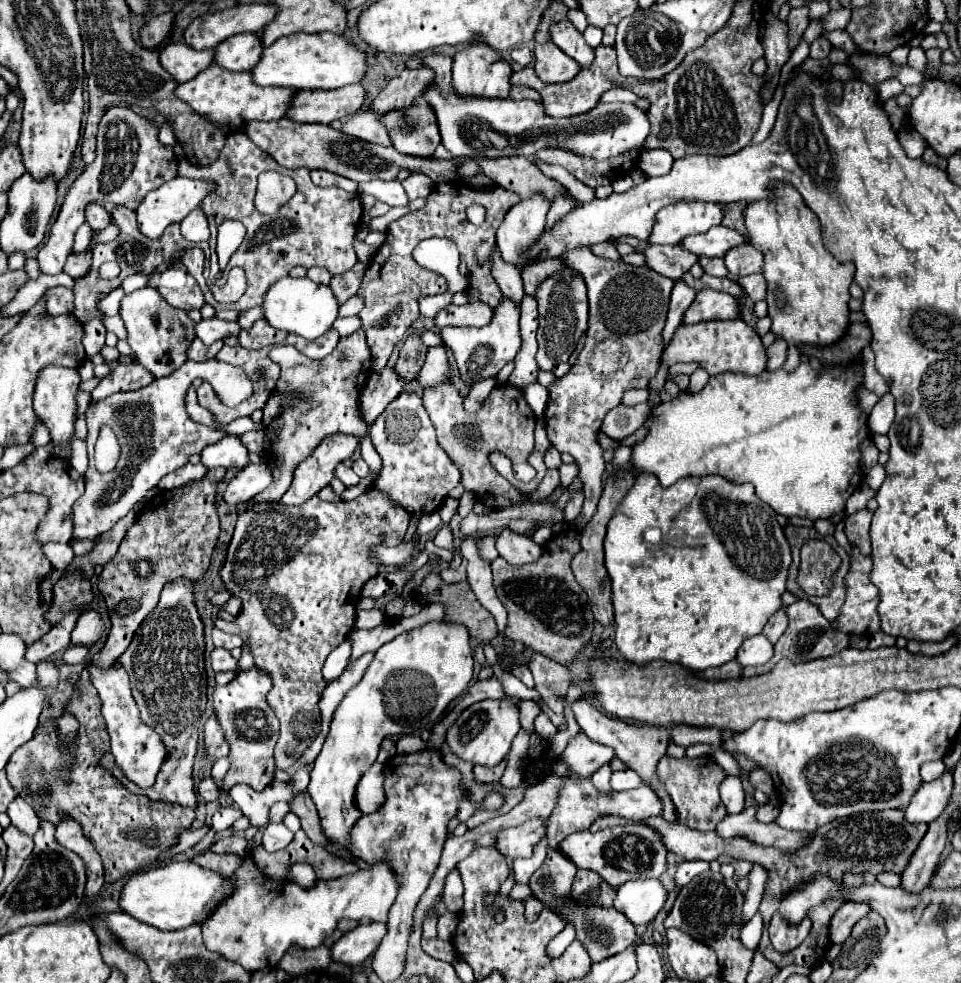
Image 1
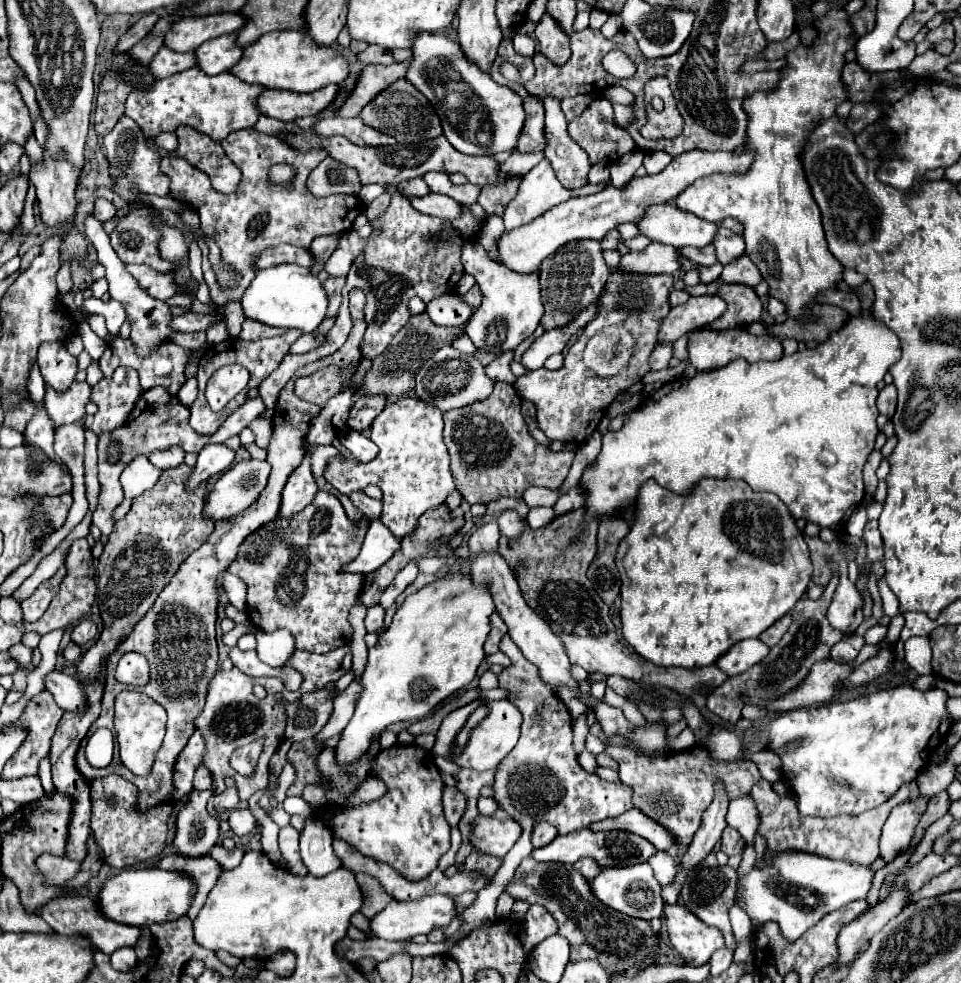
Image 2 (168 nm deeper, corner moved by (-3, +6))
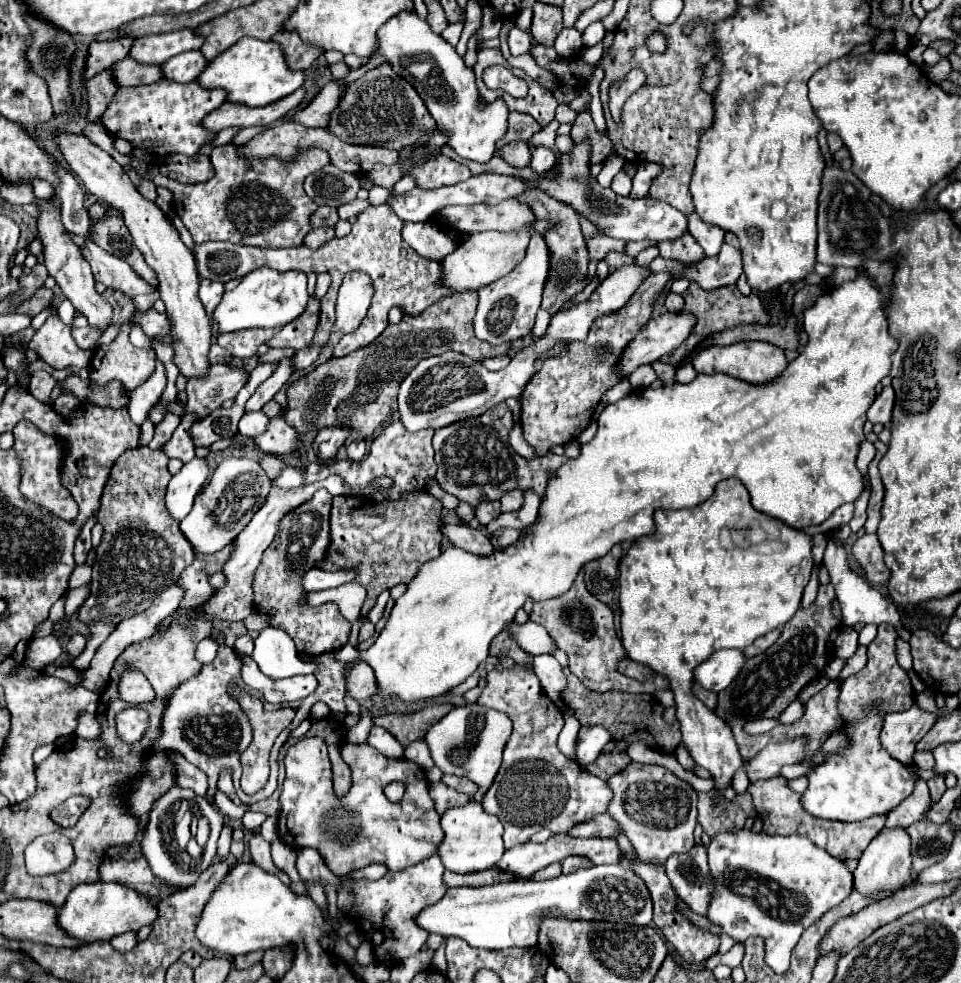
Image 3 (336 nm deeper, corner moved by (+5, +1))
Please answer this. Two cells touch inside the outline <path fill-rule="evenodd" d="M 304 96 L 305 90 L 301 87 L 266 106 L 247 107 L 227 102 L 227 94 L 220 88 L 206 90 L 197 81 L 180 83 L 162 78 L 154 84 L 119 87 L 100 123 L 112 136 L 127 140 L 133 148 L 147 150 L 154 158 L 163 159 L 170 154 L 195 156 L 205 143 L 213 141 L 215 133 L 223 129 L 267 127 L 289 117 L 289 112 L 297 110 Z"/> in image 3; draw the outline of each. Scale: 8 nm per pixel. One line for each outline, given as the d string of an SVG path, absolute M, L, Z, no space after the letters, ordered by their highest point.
M162 78L154 84L119 87L100 123L112 136L127 140L133 148L147 150L154 158L170 154L195 156L215 135L204 128L202 119L221 106L226 97L225 90L206 90L197 81L180 83Z
M301 87L281 100L262 107L247 107L224 101L214 112L210 112L202 119L202 125L214 133L231 127L239 129L249 126L267 127L281 118L289 117L289 112L297 110L304 96L305 90Z

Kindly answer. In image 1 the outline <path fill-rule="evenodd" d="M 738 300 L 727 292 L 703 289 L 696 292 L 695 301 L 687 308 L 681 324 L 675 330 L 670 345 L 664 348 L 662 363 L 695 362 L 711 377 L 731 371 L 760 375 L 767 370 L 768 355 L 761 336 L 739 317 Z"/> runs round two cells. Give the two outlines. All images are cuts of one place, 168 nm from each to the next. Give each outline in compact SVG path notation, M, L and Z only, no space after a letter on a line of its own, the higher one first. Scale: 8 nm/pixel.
M703 289L696 292L695 301L683 314L681 324L735 319L739 317L738 306L738 300L727 292Z
M740 317L731 320L702 321L694 325L680 324L670 345L664 348L662 363L672 366L680 362L694 361L711 377L716 377L725 371L760 375L767 370L768 363L768 355L761 339L756 329L750 327Z

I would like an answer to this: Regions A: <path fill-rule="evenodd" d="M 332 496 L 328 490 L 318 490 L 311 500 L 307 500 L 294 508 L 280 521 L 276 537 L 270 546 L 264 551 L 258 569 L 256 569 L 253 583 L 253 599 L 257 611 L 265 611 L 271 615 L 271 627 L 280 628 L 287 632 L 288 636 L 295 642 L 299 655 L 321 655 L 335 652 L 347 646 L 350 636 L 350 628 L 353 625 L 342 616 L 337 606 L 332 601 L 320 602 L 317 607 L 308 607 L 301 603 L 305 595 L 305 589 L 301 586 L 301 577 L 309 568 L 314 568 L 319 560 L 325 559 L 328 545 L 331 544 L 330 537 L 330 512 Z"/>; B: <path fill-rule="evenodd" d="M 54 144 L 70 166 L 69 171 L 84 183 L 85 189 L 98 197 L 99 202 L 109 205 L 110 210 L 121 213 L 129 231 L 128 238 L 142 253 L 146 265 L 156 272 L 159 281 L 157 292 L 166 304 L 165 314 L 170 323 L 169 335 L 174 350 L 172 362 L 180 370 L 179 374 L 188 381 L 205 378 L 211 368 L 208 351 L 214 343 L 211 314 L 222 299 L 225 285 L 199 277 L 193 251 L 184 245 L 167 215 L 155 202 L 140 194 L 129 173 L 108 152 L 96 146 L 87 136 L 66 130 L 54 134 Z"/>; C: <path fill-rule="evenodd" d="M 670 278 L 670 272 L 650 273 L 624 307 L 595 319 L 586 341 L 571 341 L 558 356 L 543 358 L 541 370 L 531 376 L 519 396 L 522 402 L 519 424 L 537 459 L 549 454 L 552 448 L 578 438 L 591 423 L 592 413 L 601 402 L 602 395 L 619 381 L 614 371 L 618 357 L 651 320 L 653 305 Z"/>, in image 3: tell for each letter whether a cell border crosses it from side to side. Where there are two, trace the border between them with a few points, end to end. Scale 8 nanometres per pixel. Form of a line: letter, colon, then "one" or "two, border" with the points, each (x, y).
A: one
B: two, border (200, 278), (197, 297), (210, 317)
C: one

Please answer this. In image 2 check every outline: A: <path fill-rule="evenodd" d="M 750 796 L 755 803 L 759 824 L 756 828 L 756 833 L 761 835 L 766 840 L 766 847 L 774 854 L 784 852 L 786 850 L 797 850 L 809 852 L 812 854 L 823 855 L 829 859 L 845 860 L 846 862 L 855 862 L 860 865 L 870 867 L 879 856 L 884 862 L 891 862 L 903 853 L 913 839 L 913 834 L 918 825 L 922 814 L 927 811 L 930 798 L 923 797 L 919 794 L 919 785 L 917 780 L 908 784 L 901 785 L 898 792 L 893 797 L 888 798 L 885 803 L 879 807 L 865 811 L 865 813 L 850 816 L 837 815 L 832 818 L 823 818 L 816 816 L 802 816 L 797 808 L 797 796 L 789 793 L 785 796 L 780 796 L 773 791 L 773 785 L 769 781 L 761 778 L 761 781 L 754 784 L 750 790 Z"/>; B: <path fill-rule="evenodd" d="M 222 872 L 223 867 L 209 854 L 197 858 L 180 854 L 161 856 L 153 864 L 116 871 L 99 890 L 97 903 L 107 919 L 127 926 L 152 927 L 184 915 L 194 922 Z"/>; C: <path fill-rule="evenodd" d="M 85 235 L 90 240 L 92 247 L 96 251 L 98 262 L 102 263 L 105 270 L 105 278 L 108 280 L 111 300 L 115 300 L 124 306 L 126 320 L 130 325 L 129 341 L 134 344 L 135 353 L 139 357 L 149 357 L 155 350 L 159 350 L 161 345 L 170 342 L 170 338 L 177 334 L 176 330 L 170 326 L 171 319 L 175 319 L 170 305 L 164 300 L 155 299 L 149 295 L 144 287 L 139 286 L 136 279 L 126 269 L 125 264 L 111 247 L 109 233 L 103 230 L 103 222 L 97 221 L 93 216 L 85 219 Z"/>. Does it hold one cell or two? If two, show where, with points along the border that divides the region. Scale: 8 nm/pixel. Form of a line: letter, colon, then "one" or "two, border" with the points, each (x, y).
A: two, border (920, 795), (900, 802), (890, 811), (881, 826), (878, 840), (879, 855)
B: two, border (153, 865), (185, 872), (193, 879), (196, 891), (187, 914)
C: one

